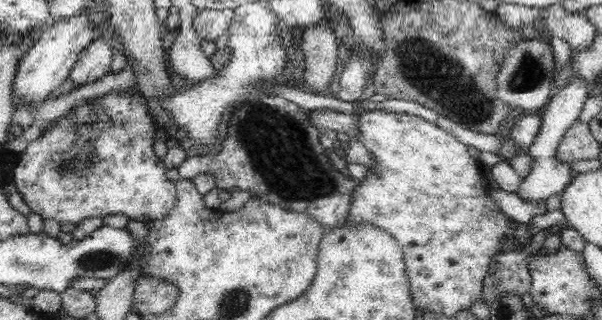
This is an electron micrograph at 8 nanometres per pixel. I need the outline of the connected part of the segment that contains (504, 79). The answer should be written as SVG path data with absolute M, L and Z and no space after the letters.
M532 38L532 41L524 39L522 45L512 45L502 61L502 67L498 71L498 97L511 105L513 108L533 112L541 110L549 103L549 99L557 90L555 85L555 57L553 49L550 49L550 38L544 41L538 41L538 38Z

